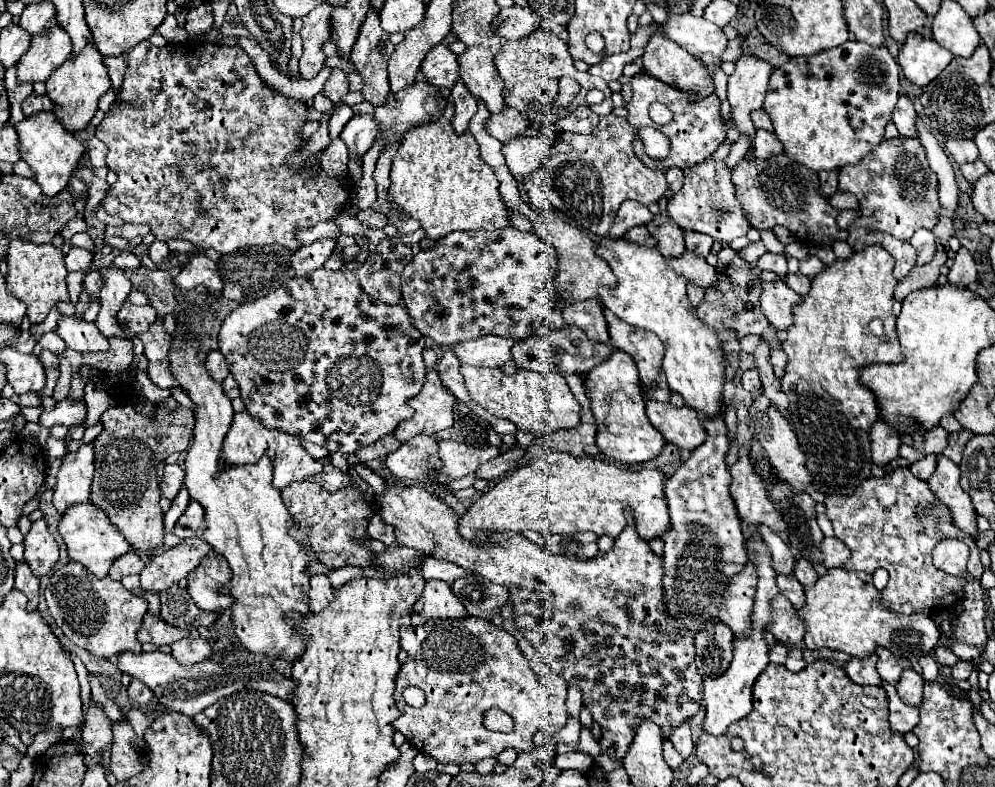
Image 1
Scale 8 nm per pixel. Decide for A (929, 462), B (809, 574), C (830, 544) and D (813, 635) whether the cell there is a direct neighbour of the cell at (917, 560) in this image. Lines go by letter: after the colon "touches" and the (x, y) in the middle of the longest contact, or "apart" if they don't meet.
A: touches (915, 475)
B: apart
C: touches (846, 547)
D: touches (900, 612)

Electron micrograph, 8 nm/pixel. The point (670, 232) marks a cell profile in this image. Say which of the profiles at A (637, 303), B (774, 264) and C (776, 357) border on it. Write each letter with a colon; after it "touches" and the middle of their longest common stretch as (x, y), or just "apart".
A: touches (661, 253)
B: apart
C: apart

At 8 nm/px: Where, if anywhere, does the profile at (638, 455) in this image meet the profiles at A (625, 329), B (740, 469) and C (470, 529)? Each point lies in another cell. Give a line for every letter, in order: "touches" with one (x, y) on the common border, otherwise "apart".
A: touches (635, 365)
B: apart
C: touches (615, 462)

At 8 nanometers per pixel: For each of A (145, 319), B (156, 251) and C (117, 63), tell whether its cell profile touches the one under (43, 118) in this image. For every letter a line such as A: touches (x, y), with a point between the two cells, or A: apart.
A: apart
B: apart
C: apart

